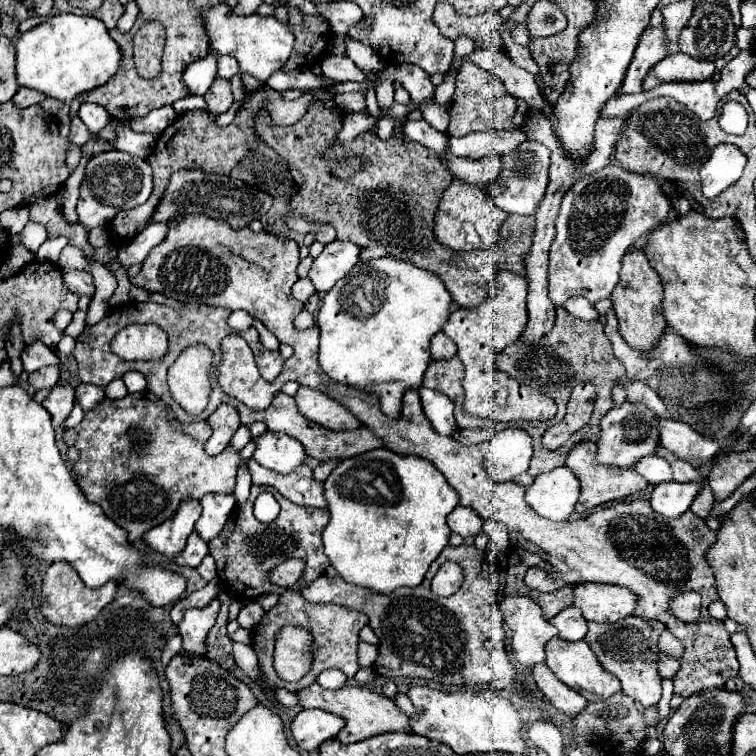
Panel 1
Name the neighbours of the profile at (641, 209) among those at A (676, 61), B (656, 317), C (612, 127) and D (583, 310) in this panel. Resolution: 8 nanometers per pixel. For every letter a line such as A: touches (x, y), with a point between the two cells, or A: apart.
A: apart
B: touches (619, 272)
C: touches (599, 169)
D: touches (579, 296)

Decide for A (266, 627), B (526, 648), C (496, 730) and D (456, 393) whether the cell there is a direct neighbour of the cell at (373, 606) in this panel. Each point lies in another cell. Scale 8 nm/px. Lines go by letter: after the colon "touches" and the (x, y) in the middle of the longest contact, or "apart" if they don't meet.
A: touches (330, 603)
B: touches (511, 655)
C: touches (457, 689)
D: apart

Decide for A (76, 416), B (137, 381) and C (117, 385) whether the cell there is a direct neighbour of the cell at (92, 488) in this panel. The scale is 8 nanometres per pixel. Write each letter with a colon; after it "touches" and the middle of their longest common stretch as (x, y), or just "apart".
A: touches (77, 424)
B: touches (138, 392)
C: touches (117, 398)

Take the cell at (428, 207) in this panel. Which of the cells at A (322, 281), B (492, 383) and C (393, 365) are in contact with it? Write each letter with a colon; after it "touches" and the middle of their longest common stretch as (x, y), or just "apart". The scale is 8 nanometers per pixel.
A: touches (353, 244)
B: touches (489, 288)
C: touches (419, 268)

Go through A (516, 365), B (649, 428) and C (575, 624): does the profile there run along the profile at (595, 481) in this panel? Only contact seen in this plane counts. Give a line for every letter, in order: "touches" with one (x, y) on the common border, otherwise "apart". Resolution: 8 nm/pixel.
A: touches (576, 444)
B: touches (606, 465)
C: apart

